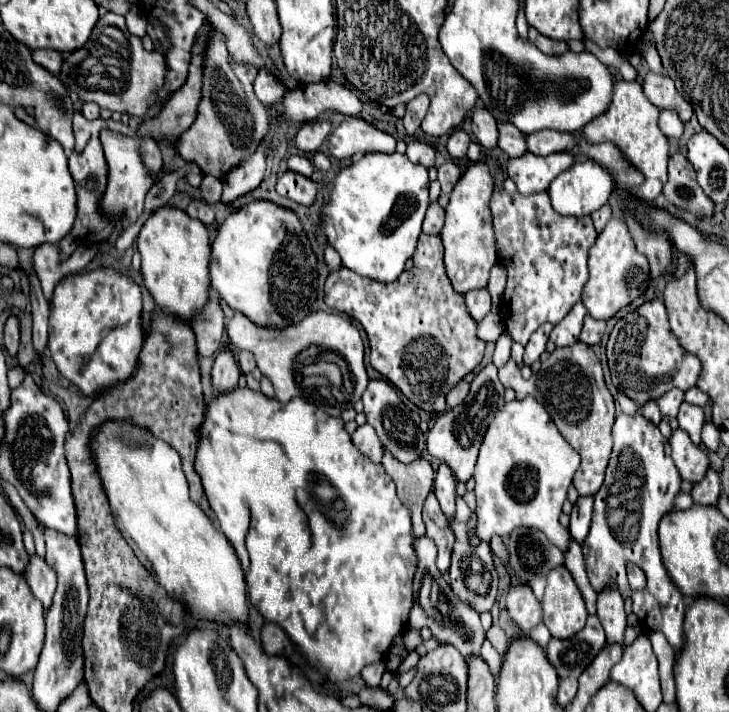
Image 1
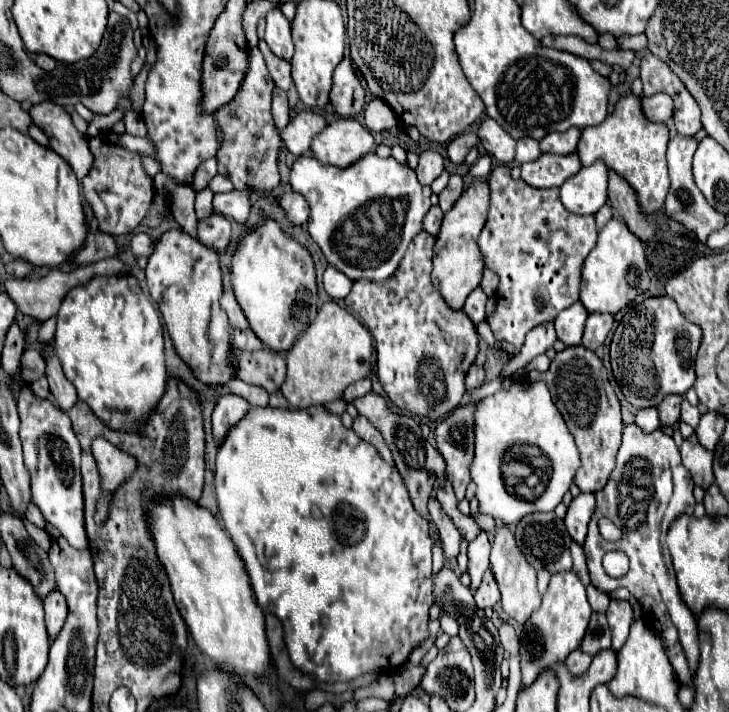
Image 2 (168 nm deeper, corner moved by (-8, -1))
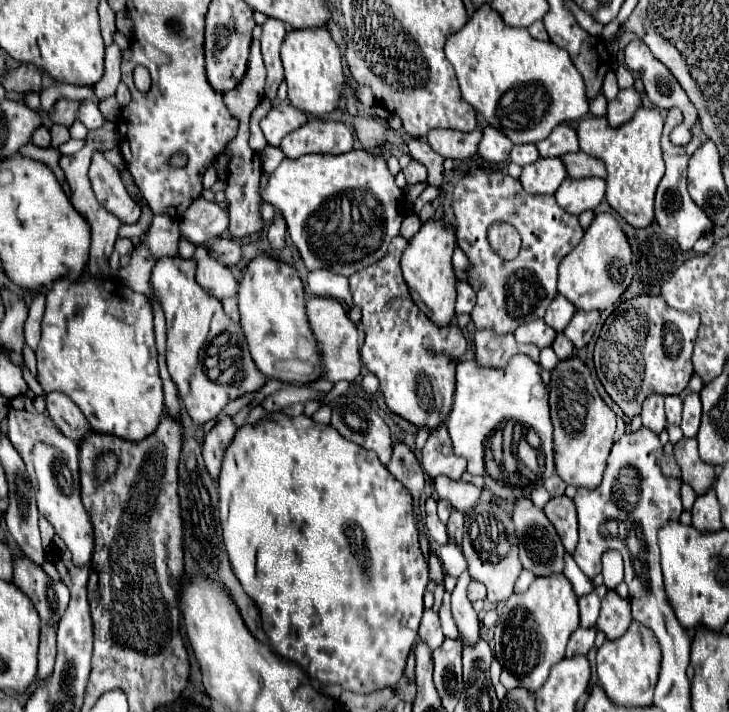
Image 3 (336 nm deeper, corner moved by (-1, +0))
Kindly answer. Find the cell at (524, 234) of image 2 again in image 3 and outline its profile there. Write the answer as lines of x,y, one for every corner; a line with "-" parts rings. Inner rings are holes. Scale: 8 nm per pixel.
477,171
461,179
453,191
453,213
455,213
455,229
457,229
459,247
465,251
465,255
471,261
469,283
477,293
477,305
471,311
471,319
475,327
489,329
495,335
509,335
525,323
543,319
549,303
559,293
557,269
559,269
561,259
583,239
585,229
579,225
579,219
561,211
553,195
531,195
523,189
519,179
513,179
501,171
493,171
489,175
483,171
-
495,223
509,223
521,235
521,251
511,261
501,259
489,245
489,227
493,227

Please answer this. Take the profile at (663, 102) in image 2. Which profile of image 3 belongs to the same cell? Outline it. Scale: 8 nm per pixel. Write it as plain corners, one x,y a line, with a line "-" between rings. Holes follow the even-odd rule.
635,87
619,91
615,101
609,101
607,107
607,119
611,127
619,127
623,123
627,123
629,119
633,119
633,115
637,113
637,109
643,103
643,93
639,93

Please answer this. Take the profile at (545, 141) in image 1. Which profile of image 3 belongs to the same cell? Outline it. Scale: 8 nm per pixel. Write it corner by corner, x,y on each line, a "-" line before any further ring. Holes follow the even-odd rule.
559,125
553,129
553,133
537,143
539,155
541,157
561,157
565,153
571,151
579,151
579,143
577,143
577,133
575,129
571,129
569,125

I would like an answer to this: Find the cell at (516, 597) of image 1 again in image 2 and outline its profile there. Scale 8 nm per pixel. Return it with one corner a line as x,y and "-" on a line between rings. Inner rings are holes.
496,524
492,550
490,550
490,570
502,594
500,598
502,610
516,622
524,624
524,620
528,620
528,614
532,614
540,606
540,592
536,590
536,570
532,570
532,566
526,562
524,554
516,544
514,532
506,524

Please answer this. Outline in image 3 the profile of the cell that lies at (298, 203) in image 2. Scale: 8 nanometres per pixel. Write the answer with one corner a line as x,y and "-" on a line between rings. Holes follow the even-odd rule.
277,217
271,227
269,227
269,241
271,241
271,247
273,249
281,249
285,245
285,233
287,233
287,227
285,227
285,219
283,217

